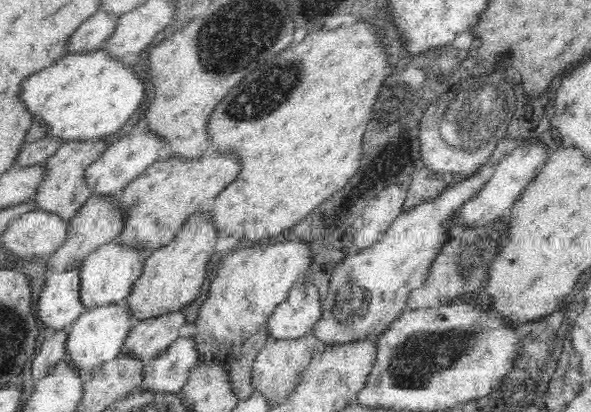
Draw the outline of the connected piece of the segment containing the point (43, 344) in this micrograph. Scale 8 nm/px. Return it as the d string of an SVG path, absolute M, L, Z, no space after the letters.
M50 331L42 332L41 338L36 341L34 357L32 357L32 365L30 365L30 377L38 381L44 379L49 373L49 369L54 367L58 361L65 359L65 349L63 343L67 332Z

